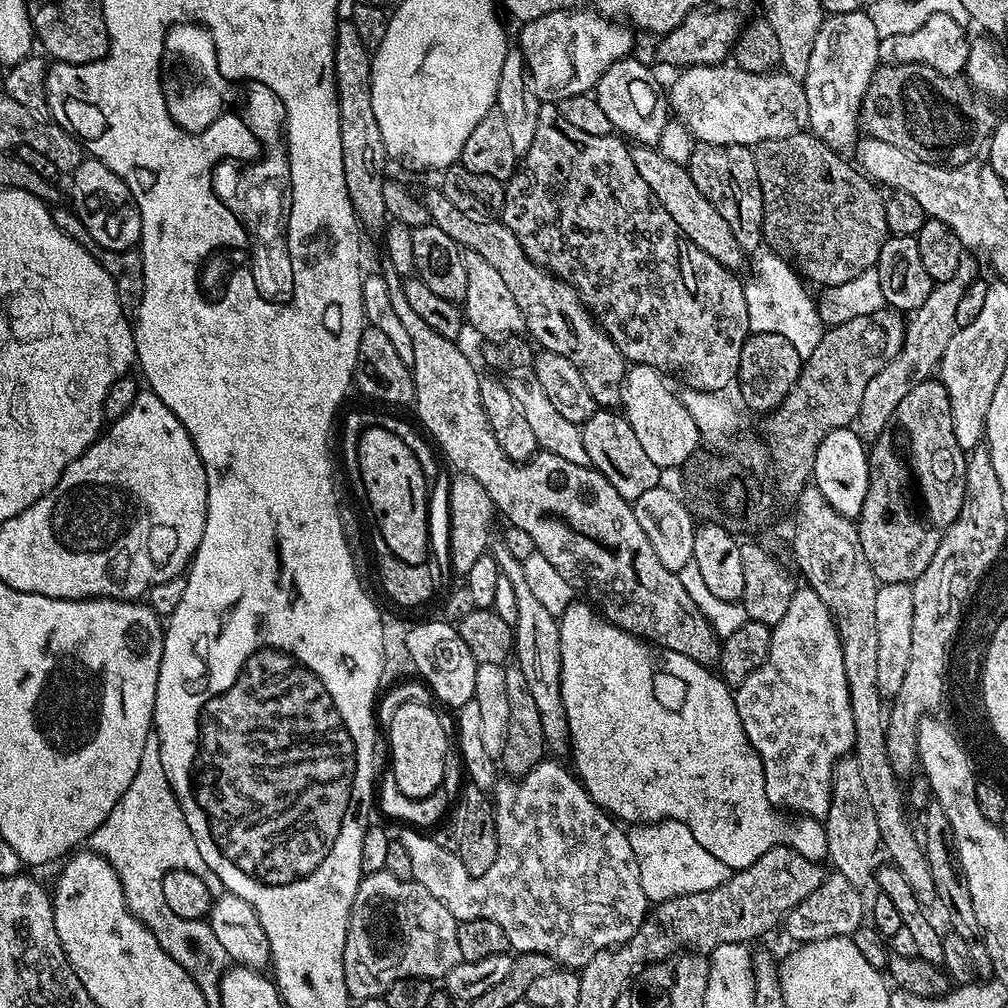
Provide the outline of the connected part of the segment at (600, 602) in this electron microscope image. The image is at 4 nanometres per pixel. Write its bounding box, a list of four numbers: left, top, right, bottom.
[414,392,721,666]

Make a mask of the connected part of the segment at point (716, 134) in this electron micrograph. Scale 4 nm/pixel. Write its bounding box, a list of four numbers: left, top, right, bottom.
[671,66,808,146]

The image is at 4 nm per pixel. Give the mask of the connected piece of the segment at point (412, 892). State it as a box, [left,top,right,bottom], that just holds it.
[344,871,461,1002]

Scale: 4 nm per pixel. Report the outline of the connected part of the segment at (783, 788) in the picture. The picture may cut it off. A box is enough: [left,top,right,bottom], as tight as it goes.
[734,586,856,821]

